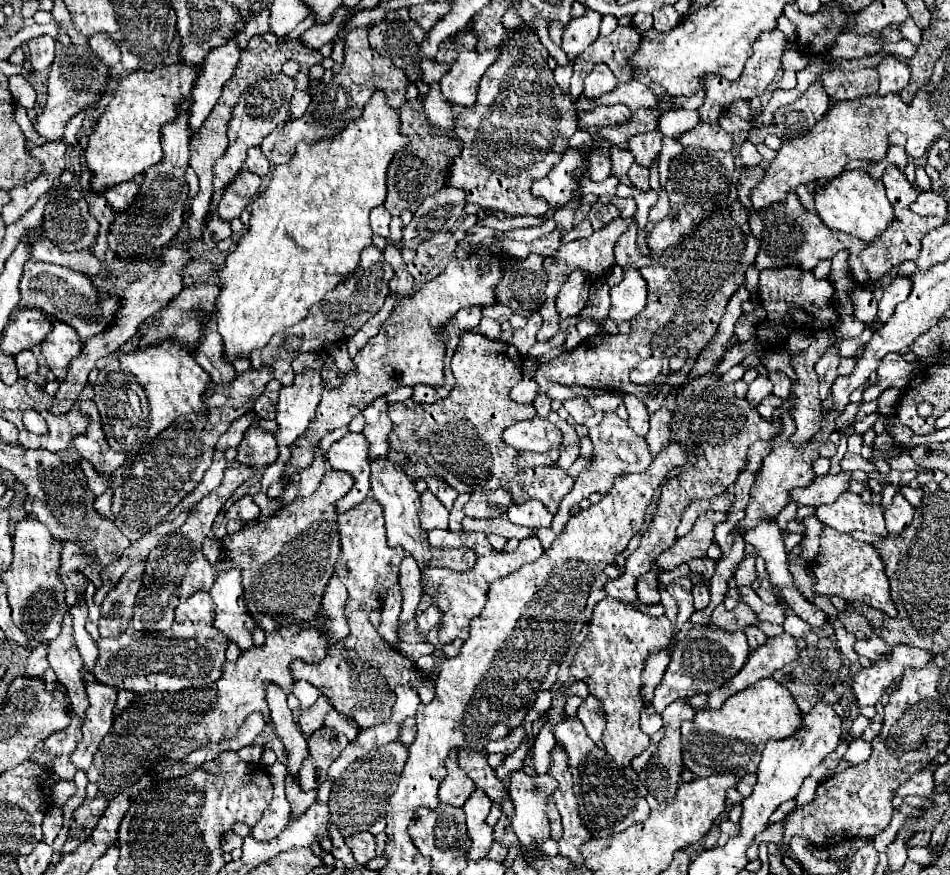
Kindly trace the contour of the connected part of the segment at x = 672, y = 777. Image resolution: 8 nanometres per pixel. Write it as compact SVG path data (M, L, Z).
M674 701L668 709L664 709L662 719L664 719L664 725L666 725L666 735L664 735L664 739L660 741L658 751L650 757L646 769L640 773L640 783L642 783L642 785L648 789L648 793L650 793L652 797L656 797L658 801L672 799L672 797L676 795L676 791L678 791L678 781L680 781L680 775L682 775L682 771L684 771L682 747L680 747L680 723L694 719L694 709L692 709L690 705L686 705L684 701Z

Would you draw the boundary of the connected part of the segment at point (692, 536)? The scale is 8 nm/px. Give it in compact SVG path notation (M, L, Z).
M700 513L694 527L690 529L690 533L684 535L682 539L678 539L672 545L672 549L664 551L656 559L656 565L662 571L672 571L678 565L688 563L690 559L706 557L706 551L712 545L712 539L714 539L714 527L722 521L726 521L726 519L728 519L726 513Z

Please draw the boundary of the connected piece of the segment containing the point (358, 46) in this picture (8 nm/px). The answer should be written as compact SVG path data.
M358 27L352 29L346 39L344 39L344 63L340 67L340 73L332 77L332 81L312 99L312 103L308 105L306 113L296 119L296 121L288 121L282 123L280 127L276 127L276 131L272 131L264 143L260 145L262 153L266 155L270 165L280 165L280 163L288 163L296 151L298 143L314 143L320 139L328 139L334 137L336 133L340 133L348 121L360 117L364 105L368 103L370 95L380 89L386 93L388 103L392 107L400 107L406 99L404 99L404 91L406 91L408 79L404 75L402 69L398 69L396 65L390 63L390 59L376 55L376 51L370 49L368 45L368 27Z

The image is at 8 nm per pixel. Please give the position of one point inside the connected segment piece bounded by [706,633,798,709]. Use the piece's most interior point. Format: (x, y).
(779, 651)

